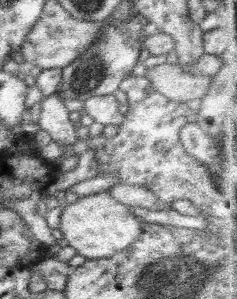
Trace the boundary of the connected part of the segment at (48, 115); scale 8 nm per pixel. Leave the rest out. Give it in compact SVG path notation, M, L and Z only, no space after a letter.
M55 92L53 96L45 97L41 101L39 124L46 130L53 141L71 150L72 144L79 141L73 121L69 119L69 110L65 107L61 96Z

